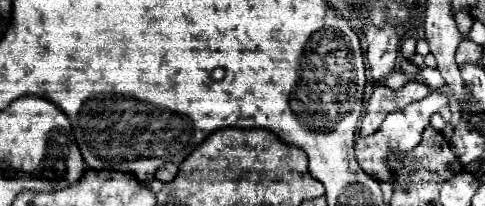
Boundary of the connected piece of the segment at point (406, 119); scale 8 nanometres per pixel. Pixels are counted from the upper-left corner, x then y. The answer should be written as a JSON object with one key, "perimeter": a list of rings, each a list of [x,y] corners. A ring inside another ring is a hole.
{"perimeter":[[[432,92],[424,100],[408,104],[404,110],[390,112],[386,116],[386,120],[382,122],[384,128],[380,128],[378,132],[374,132],[372,136],[358,136],[358,140],[354,144],[354,150],[356,150],[356,158],[358,158],[360,168],[368,176],[376,178],[378,182],[388,182],[388,184],[394,186],[396,184],[396,174],[392,174],[392,170],[388,166],[388,154],[392,154],[392,152],[396,152],[396,154],[408,154],[408,152],[412,152],[414,146],[422,140],[422,132],[428,126],[430,116],[434,112],[438,112],[442,106],[446,106],[446,104],[448,104],[448,96],[446,94]]]}

